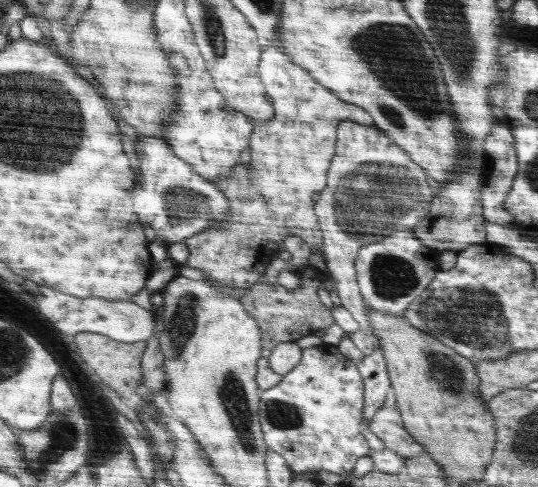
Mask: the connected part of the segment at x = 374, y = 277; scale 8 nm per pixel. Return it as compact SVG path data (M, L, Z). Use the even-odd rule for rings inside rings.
M399 230L383 240L359 249L357 258L357 281L362 298L368 308L377 312L401 315L434 279L440 270L439 250L422 244L411 231Z

